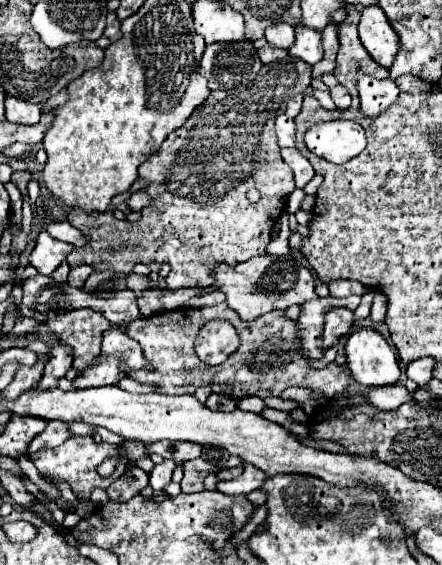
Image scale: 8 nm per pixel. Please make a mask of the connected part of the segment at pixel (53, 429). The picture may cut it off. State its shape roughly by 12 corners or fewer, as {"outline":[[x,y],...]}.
{"outline":[[48,422],[32,440],[28,454],[56,448],[74,434],[66,422]]}

